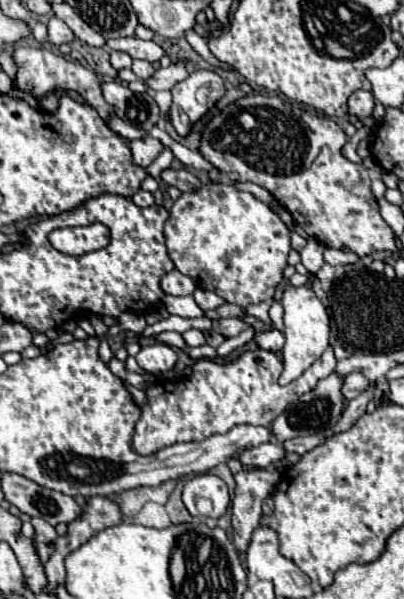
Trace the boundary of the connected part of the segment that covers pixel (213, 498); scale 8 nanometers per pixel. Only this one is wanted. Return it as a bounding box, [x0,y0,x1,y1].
[182,473,230,519]

